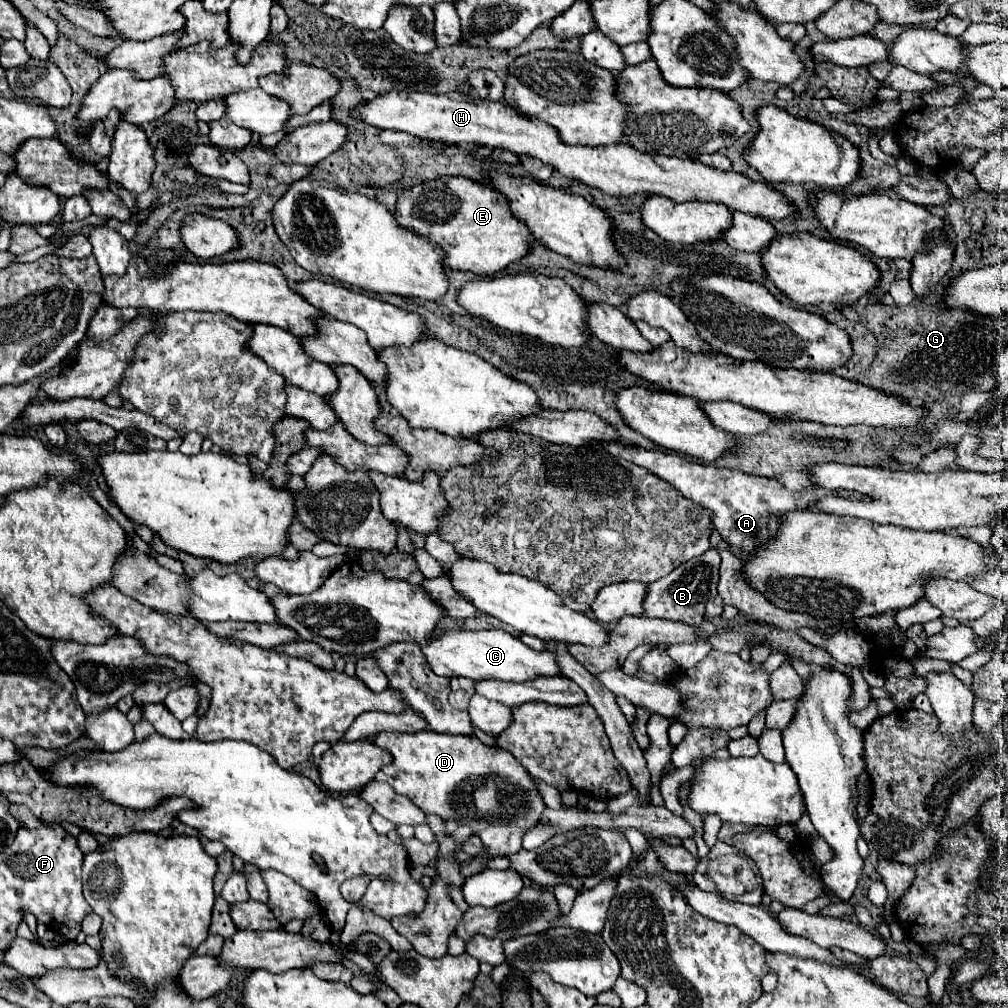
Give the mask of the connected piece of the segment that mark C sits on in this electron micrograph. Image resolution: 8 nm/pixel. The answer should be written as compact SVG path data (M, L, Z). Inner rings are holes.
M503 629L447 631L439 639L429 639L421 647L421 651L425 653L431 669L447 677L459 675L459 677L469 677L473 681L481 681L485 677L499 681L531 681L535 677L563 677L553 649L535 651L527 647L521 639L513 637Z

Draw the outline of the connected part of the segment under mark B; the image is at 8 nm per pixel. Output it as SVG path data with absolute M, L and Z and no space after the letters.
M709 549L701 557L695 557L687 561L685 565L677 567L667 577L655 581L649 585L647 597L645 597L645 609L647 617L657 619L675 619L675 621L689 621L693 625L701 625L705 605L709 599L717 597L717 583L719 583L719 565L721 557L719 551Z

